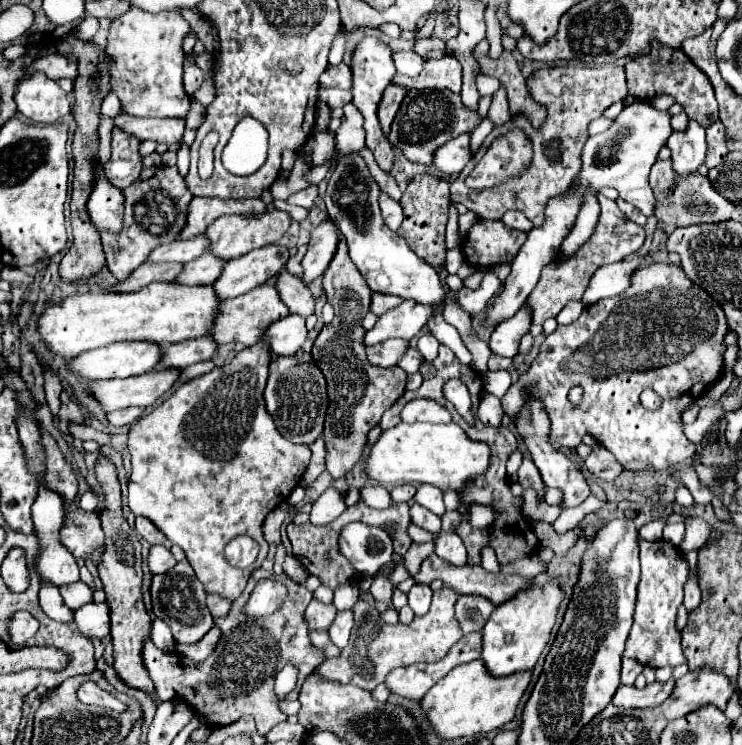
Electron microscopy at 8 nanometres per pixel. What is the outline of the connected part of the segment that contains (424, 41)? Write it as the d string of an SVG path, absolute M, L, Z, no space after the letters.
M418 38L414 50L416 50L424 60L438 60L438 58L442 58L442 54L446 54L444 42L438 40L438 38Z

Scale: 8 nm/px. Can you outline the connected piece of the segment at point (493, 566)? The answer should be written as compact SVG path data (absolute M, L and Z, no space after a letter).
M484 546L482 548L482 562L480 562L480 566L484 568L484 570L488 570L488 572L498 572L498 560L496 560L496 554L494 554L494 550L492 550L492 546Z

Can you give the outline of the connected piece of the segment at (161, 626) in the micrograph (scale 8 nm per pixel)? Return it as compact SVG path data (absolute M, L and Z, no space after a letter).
M154 620L150 638L152 638L154 646L164 650L164 652L174 652L174 648L176 648L176 642L174 642L174 638L170 634L170 628L162 620Z

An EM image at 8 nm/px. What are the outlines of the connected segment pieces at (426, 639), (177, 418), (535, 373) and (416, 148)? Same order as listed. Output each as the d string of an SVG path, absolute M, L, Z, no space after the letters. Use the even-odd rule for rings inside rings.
M442 588L440 592L434 592L430 612L422 618L414 618L408 626L404 624L384 624L380 620L380 614L374 610L370 602L358 600L352 606L354 612L354 628L352 638L348 646L340 652L338 658L330 658L318 666L318 678L338 684L354 684L366 690L374 690L378 684L382 684L390 670L398 666L410 666L418 662L438 662L446 652L462 638L460 626L454 618L454 602L456 594L450 588Z
M258 340L254 346L238 352L230 364L182 384L166 402L132 424L128 432L128 450L132 454L132 474L128 484L130 510L134 516L150 518L170 542L186 552L196 578L204 584L208 594L218 594L230 602L244 592L248 576L254 568L260 568L268 554L268 542L262 536L266 514L286 502L294 486L302 480L310 460L310 448L282 438L266 412L264 386L268 364L270 350ZM242 534L252 536L260 544L260 554L252 568L234 568L224 558L226 544Z
M650 264L638 268L632 274L632 286L624 294L586 306L576 322L558 326L550 336L546 336L528 374L522 374L520 380L512 384L502 398L502 408L508 416L516 414L518 406L522 406L524 390L528 390L534 398L544 402L552 420L554 442L566 448L576 448L582 436L590 432L616 456L616 460L626 470L642 470L646 466L662 470L674 464L690 462L696 446L684 436L684 432L680 432L680 414L696 404L696 400L702 398L710 384L720 380L724 366L722 356L726 352L726 334L726 314L704 288L696 286L680 266ZM674 332L678 332L678 336L684 340L670 340ZM572 386L584 388L580 406L572 406L568 402L568 390ZM646 388L652 388L658 396L662 396L662 406L654 412L640 404L640 392Z
M410 90L392 122L388 140L400 148L410 162L432 164L434 150L462 132L472 132L484 118L462 104L460 94L450 90Z

